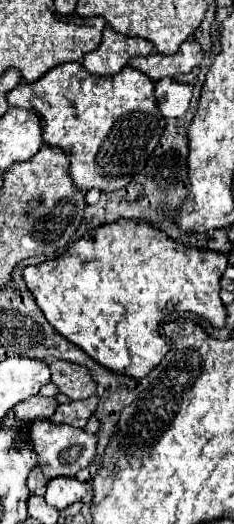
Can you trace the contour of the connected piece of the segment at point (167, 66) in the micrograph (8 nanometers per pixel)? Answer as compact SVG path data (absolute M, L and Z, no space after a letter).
M187 40L171 56L163 56L163 54L153 52L145 58L129 60L129 66L135 70L141 70L143 74L147 74L151 80L157 82L167 76L173 78L173 76L189 74L193 68L197 68L201 64L201 58L203 58L203 50L199 48L199 44L195 40Z

